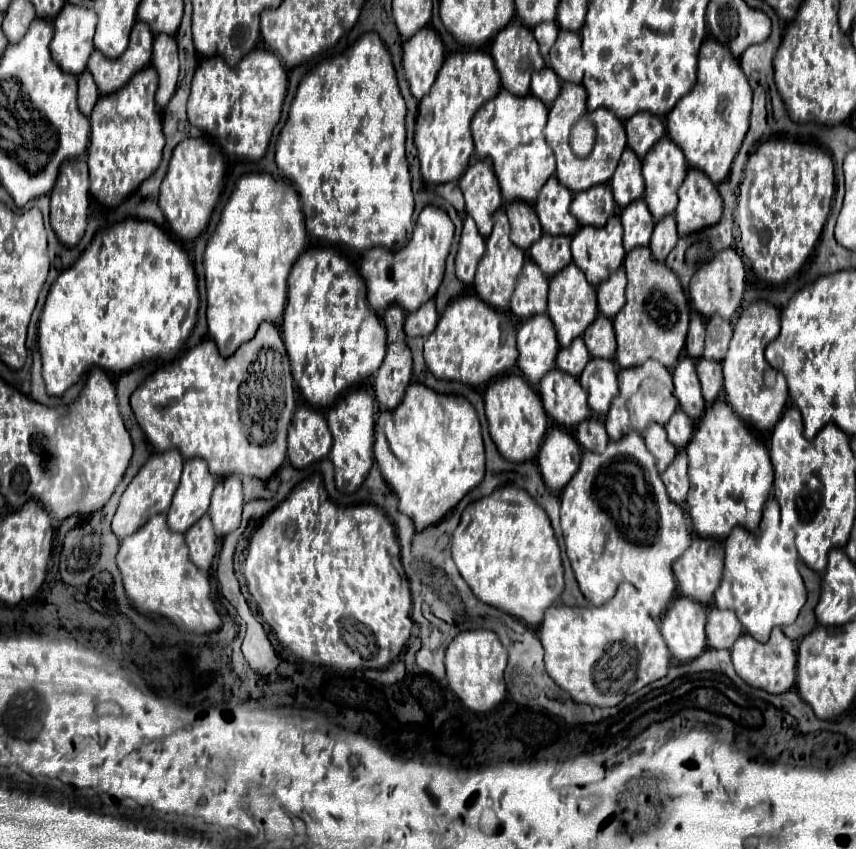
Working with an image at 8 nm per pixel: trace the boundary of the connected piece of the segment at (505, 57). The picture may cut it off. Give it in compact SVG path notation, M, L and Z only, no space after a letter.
M519 20L497 32L491 56L501 74L501 86L517 96L529 94L531 72L545 66L531 28L525 28Z

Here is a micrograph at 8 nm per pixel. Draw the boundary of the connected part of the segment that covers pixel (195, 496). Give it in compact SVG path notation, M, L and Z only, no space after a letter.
M193 458L185 462L181 482L173 494L173 502L167 514L171 532L187 532L209 508L211 492L217 480L205 468L205 460Z

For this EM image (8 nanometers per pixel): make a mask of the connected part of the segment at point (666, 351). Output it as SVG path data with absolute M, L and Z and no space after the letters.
M635 248L625 256L627 270L627 304L613 318L617 334L617 356L621 368L643 364L649 358L659 360L669 370L677 362L685 346L685 336L689 328L689 298L683 292L675 272L665 264L655 262L649 248Z

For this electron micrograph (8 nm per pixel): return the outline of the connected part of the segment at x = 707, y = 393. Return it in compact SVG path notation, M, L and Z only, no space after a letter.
M699 358L697 360L697 376L703 388L703 398L707 402L715 402L721 396L723 388L723 370L721 362L709 360L709 358Z

